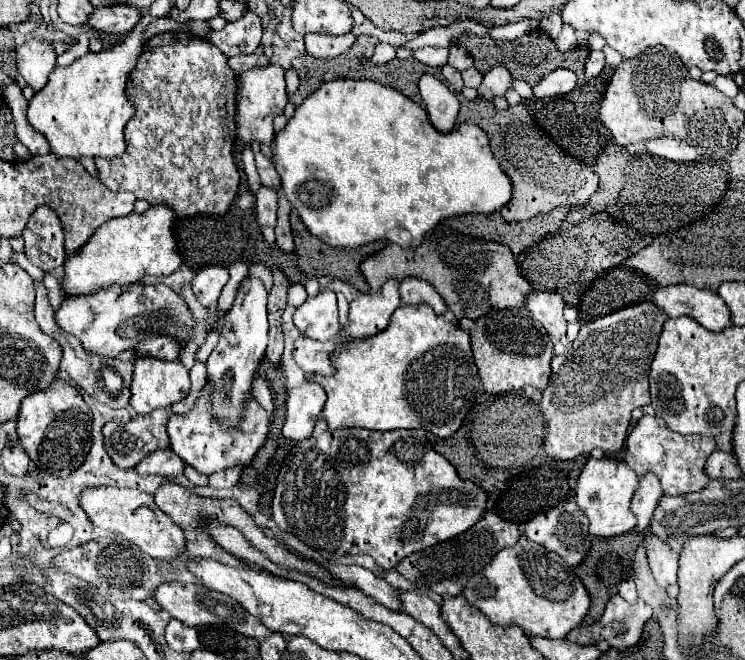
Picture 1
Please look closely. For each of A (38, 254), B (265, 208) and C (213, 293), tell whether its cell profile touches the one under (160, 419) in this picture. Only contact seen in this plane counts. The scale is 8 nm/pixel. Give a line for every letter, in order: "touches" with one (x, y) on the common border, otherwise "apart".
A: apart
B: apart
C: apart

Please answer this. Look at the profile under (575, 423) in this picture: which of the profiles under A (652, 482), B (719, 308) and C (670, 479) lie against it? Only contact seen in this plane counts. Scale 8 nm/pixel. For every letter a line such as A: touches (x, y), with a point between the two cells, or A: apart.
A: apart
B: touches (659, 308)
C: touches (626, 435)

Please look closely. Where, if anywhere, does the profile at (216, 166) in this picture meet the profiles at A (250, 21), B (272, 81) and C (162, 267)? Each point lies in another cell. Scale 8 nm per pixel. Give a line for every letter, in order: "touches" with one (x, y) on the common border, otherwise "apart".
A: touches (217, 47)
B: touches (236, 106)
C: touches (165, 205)

